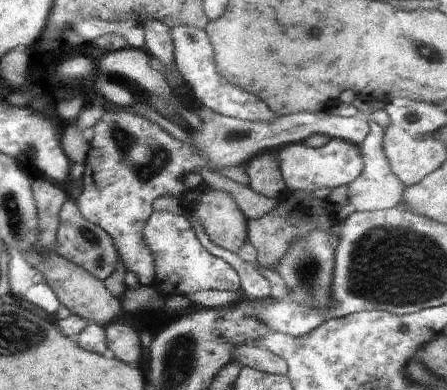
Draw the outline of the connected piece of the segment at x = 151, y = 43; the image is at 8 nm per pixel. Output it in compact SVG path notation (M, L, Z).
M149 20L144 26L144 50L154 56L167 70L173 68L174 46L171 28L159 20Z

